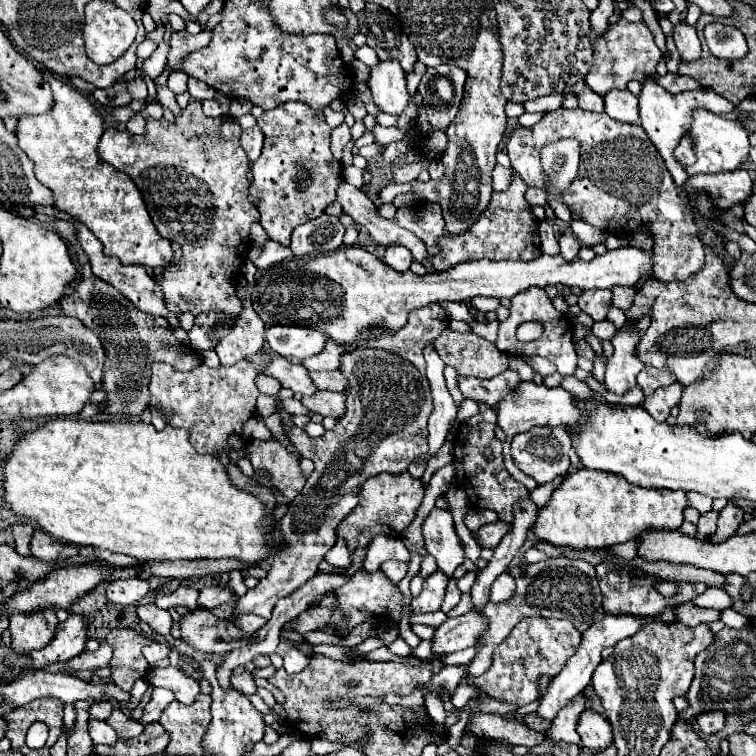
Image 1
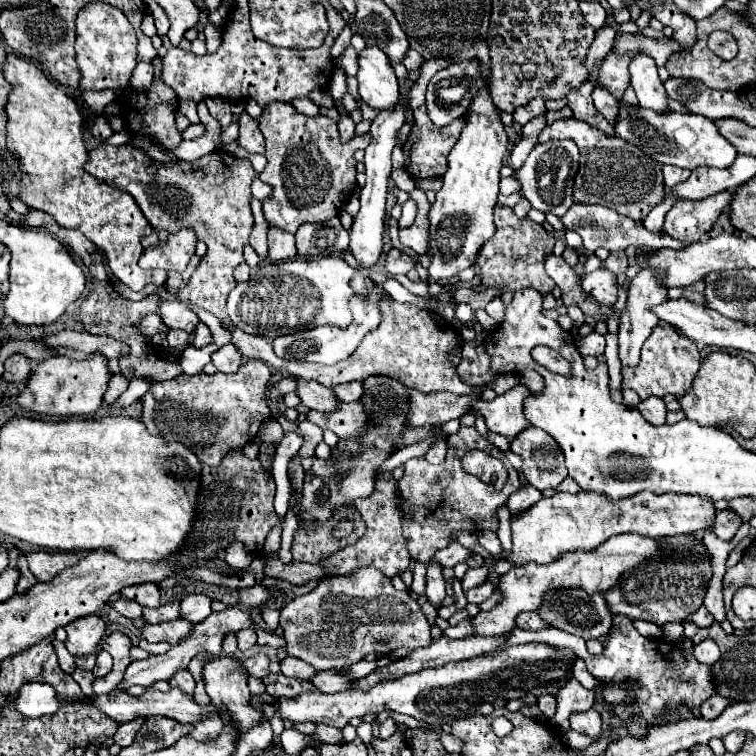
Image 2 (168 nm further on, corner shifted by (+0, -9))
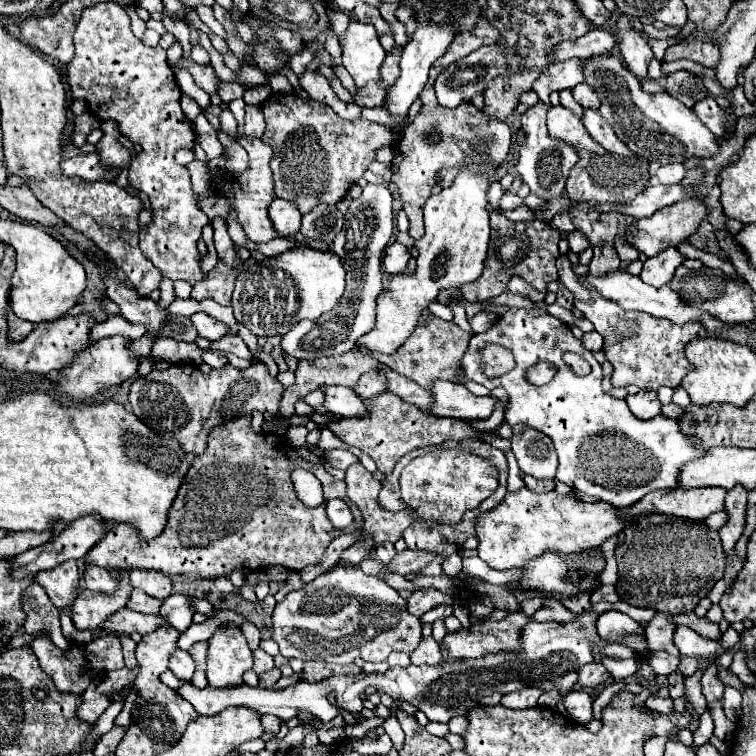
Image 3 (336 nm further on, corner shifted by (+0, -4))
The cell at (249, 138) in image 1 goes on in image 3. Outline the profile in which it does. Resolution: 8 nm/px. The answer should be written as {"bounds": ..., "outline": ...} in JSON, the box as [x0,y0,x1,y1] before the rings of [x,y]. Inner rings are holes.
{"bounds":[245,106,265,138],"outline":[[[245,106],[245,134],[249,138],[261,138],[265,132],[265,120],[259,106]]]}

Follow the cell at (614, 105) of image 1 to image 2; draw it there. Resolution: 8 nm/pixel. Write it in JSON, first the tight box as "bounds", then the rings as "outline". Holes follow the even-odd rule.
{"bounds":[591,85,619,123],"outline":[[[595,85],[591,97],[593,97],[595,109],[597,109],[609,123],[615,123],[615,117],[617,117],[617,113],[619,113],[617,99],[615,99],[607,89],[601,89],[599,85]]]}

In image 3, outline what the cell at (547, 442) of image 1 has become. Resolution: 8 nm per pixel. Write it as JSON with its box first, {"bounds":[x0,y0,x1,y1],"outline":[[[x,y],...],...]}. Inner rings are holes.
{"bounds":[511,424,557,480],"outline":[[[525,424],[513,426],[511,450],[523,474],[539,480],[551,480],[557,474],[557,452],[549,436]]]}

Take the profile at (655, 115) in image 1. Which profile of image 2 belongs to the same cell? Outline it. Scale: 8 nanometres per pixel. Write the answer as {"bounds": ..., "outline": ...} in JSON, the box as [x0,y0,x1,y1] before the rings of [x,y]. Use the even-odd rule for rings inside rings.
{"bounds":[629,55,667,113],"outline":[[[635,55],[629,63],[631,71],[631,87],[637,93],[639,105],[665,113],[667,111],[667,93],[663,89],[663,83],[657,75],[657,65],[653,57],[645,55]]]}

